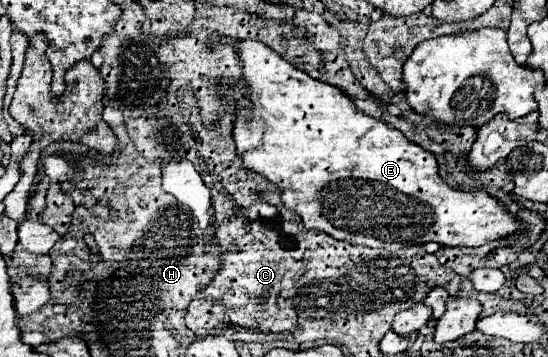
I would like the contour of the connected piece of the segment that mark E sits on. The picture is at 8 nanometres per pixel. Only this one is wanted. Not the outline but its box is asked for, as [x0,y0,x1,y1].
[227,39,519,251]

